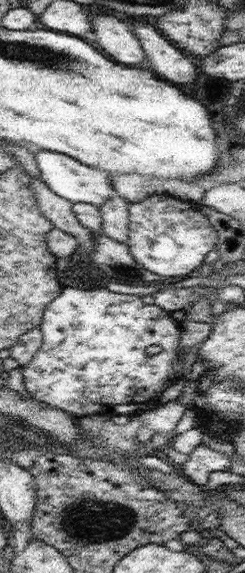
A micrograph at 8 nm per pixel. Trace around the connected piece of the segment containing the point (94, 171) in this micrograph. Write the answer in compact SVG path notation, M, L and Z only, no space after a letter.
M34 150L41 179L60 197L72 203L91 203L100 207L114 193L111 176L104 170L86 166L68 155L47 150Z

